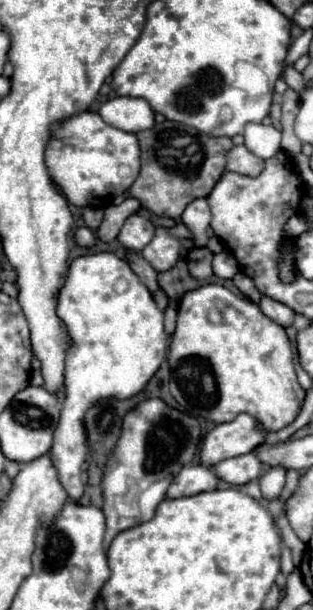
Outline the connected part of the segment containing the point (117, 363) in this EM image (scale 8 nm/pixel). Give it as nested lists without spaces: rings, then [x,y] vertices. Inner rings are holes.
[[[111,252],[79,256],[69,264],[59,290],[57,316],[61,318],[69,340],[65,352],[67,396],[49,456],[69,500],[77,504],[83,496],[81,466],[87,456],[83,426],[85,410],[101,398],[115,396],[125,400],[141,392],[165,360],[167,334],[163,332],[163,312],[157,308],[151,292],[131,266]]]

